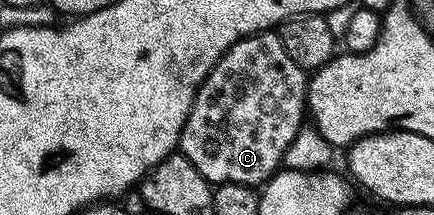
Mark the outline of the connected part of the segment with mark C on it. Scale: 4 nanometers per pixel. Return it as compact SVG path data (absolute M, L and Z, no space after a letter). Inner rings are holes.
M260 32L230 46L195 94L193 108L183 125L178 149L212 184L245 184L262 187L283 166L283 157L293 136L305 125L308 75L293 64L281 48L278 33Z

